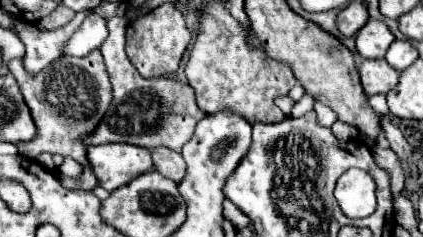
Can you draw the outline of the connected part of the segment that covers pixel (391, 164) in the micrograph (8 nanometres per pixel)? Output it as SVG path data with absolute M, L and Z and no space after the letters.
M375 146L375 148L373 148L373 158L375 158L377 166L381 166L381 168L385 168L385 170L389 172L393 196L399 194L399 192L403 190L405 176L403 176L403 168L401 168L401 164L399 164L395 152L389 150L389 148L379 148L379 146Z

